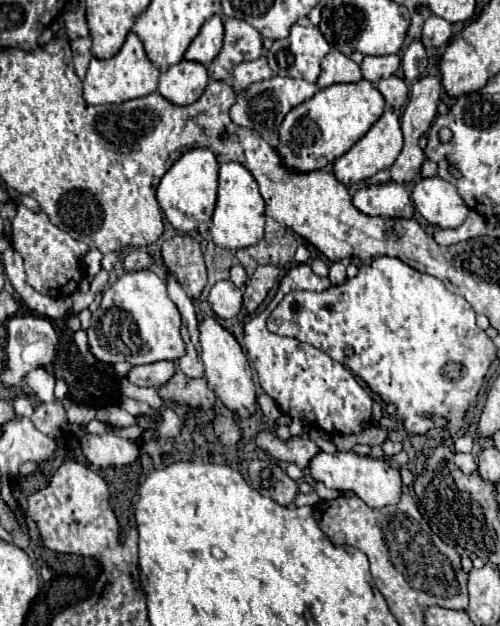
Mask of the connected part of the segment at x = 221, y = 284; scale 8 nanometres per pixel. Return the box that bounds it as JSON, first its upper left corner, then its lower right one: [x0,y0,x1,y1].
[208,281,242,319]

